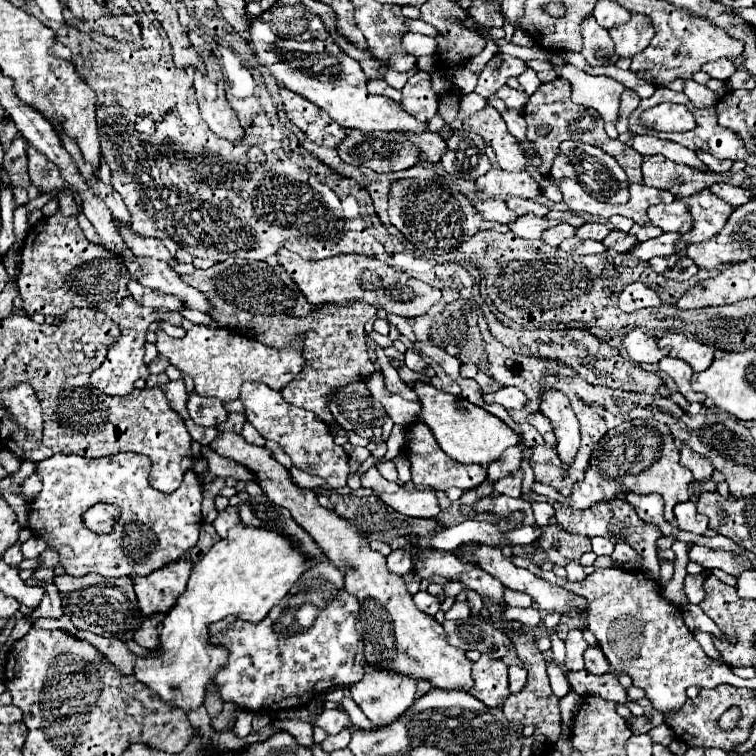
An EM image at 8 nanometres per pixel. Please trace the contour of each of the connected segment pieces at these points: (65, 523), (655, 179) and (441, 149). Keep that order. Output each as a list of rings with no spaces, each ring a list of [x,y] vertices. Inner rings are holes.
[[[119,452],[105,458],[55,454],[37,462],[35,472],[43,478],[43,490],[29,504],[31,532],[59,552],[59,564],[63,564],[71,576],[147,576],[183,558],[199,538],[203,486],[195,472],[187,472],[179,490],[163,494],[149,486],[149,470],[151,460],[135,452]],[[99,502],[111,502],[123,512],[107,536],[99,536],[83,524],[83,512]]]
[[[643,156],[643,182],[653,188],[669,190],[675,196],[687,198],[693,196],[705,188],[709,188],[713,182],[725,182],[741,188],[751,188],[751,176],[741,172],[703,172],[685,164],[677,164],[665,156]]]
[[[423,132],[419,138],[419,148],[421,148],[421,158],[435,164],[439,162],[439,158],[447,152],[447,144],[439,134],[431,134],[431,132]]]

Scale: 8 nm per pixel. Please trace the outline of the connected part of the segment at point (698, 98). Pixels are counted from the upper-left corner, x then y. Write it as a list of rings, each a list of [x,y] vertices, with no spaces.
[[[685,80],[685,88],[683,88],[685,96],[697,106],[697,108],[709,108],[713,106],[719,98],[715,96],[715,92],[711,92],[709,88],[693,82],[693,80]]]

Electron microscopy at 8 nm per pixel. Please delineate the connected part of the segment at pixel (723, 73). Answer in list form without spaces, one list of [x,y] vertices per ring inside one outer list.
[[[721,58],[721,60],[715,60],[715,62],[707,62],[701,70],[707,72],[711,78],[717,78],[717,80],[729,80],[729,76],[737,70],[737,66],[735,66],[731,60]]]

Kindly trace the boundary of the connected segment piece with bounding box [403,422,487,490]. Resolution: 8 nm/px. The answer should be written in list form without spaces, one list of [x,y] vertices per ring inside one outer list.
[[[417,422],[411,426],[411,430],[405,436],[405,456],[411,462],[411,474],[413,474],[413,484],[417,490],[425,490],[425,488],[433,488],[433,490],[447,490],[451,486],[457,486],[461,490],[471,490],[477,488],[479,484],[483,484],[487,480],[487,470],[483,466],[477,464],[461,464],[461,462],[453,462],[453,458],[445,456],[445,452],[437,446],[431,430],[423,424]]]

